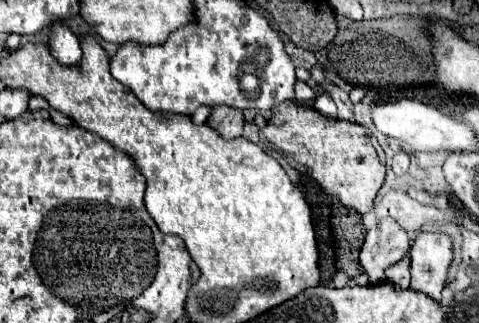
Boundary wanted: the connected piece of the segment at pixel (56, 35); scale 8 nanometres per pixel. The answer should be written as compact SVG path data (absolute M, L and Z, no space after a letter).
M54 20L50 26L50 38L48 46L52 48L50 54L62 64L62 66L76 66L82 60L82 48L80 38L68 28L64 20Z

